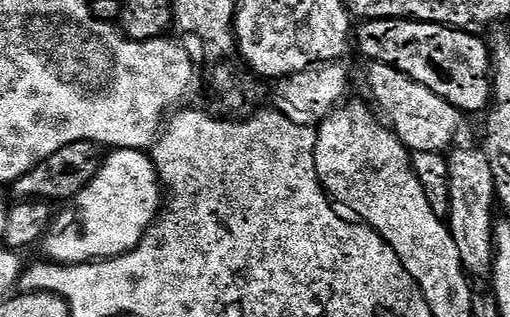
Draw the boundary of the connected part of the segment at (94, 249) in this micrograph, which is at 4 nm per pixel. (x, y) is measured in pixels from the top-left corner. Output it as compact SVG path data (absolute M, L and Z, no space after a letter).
M116 148L106 157L93 182L77 194L63 213L54 217L42 241L46 259L59 265L111 262L134 251L152 231L151 223L159 212L161 181L155 161L138 148Z

